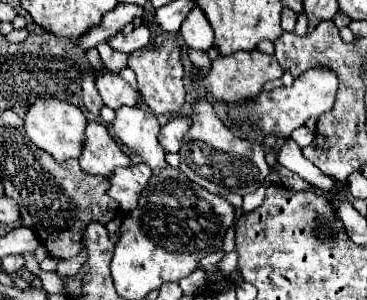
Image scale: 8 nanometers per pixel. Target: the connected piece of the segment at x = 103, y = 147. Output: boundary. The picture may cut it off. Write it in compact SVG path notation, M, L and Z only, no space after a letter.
M90 120L84 132L84 148L78 162L86 174L110 176L116 168L128 166L130 158L120 150L104 124Z

